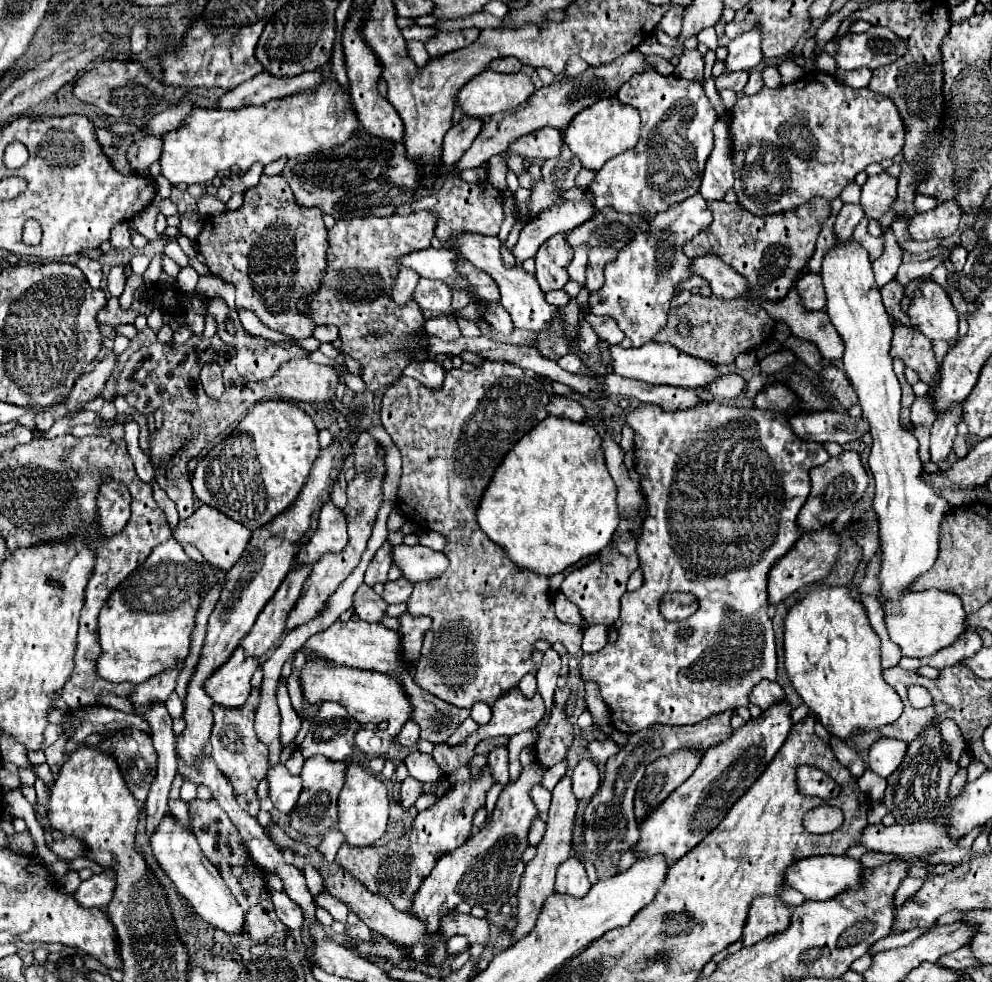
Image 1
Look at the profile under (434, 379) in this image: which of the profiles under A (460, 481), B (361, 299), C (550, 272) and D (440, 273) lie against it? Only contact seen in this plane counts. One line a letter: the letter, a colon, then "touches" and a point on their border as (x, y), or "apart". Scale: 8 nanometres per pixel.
A: touches (423, 384)
B: touches (405, 367)
C: apart
D: apart

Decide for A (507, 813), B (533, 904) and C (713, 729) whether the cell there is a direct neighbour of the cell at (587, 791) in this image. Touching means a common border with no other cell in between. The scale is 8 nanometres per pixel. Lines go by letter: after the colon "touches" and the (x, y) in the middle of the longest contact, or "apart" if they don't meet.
A: apart
B: touches (571, 788)
C: touches (599, 787)

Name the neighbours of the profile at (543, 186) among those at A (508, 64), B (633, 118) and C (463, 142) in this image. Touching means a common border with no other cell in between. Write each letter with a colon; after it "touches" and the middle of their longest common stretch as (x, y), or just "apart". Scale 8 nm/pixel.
A: apart
B: touches (573, 153)
C: apart

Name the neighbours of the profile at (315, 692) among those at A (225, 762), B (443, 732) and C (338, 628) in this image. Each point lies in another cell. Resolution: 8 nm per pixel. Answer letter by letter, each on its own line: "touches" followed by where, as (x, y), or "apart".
A: apart
B: touches (405, 694)
C: touches (351, 667)

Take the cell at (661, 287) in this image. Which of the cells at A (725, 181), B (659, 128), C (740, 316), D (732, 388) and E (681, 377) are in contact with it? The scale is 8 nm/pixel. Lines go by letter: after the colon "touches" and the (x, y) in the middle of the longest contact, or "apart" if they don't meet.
A: touches (702, 196)
B: touches (669, 205)
C: touches (664, 326)
D: apart
E: touches (643, 344)

